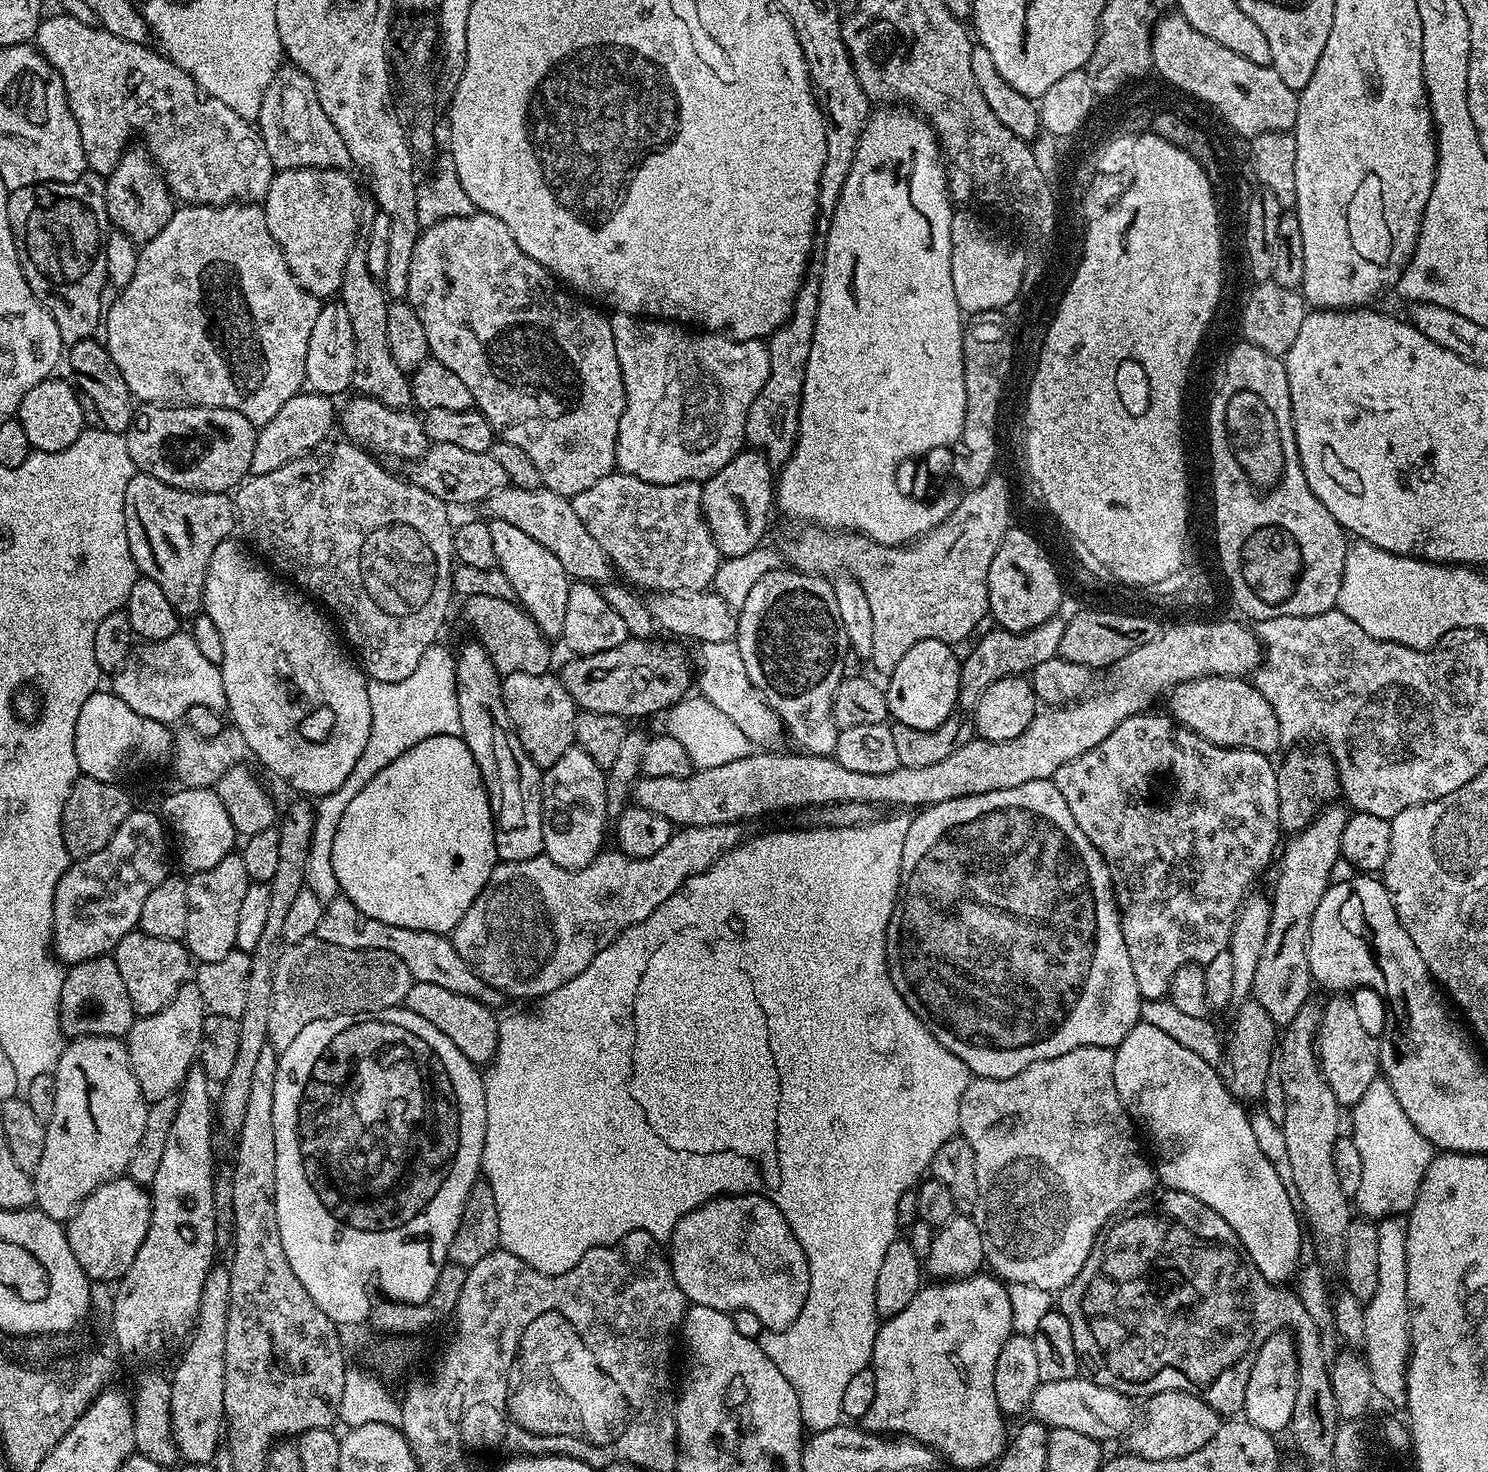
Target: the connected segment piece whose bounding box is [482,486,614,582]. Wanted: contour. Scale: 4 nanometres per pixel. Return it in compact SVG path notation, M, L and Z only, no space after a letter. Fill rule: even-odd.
M509 486L490 494L482 508L483 511L489 512L487 515L491 519L510 522L510 526L515 526L517 530L523 530L528 537L534 538L534 542L546 546L546 550L550 550L550 554L554 554L554 558L558 558L558 562L562 562L562 570L566 570L566 574L573 581L608 582L613 579L612 563L608 561L606 554L598 546L598 542L594 542L590 530L586 530L586 526L582 526L582 518L578 518L578 514L574 514L574 506L569 497L559 496L557 492L551 492L549 488L543 486Z

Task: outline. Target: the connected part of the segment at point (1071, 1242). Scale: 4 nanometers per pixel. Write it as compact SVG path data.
M1086 1046L1078 1050L1070 1050L1070 1054L1058 1054L1058 1058L1050 1058L1042 1062L1034 1062L1026 1066L1018 1074L1001 1080L983 1078L969 1079L966 1094L962 1094L962 1102L958 1106L959 1135L970 1142L974 1149L974 1170L978 1170L978 1202L974 1219L982 1234L982 1246L987 1267L999 1279L1009 1284L1025 1284L1038 1287L1040 1290L1059 1294L1064 1291L1074 1278L1078 1278L1078 1270L1086 1266L1086 1258L1090 1258L1090 1250L1094 1246L1096 1236L1104 1229L1106 1221L1111 1220L1117 1212L1135 1204L1137 1200L1147 1197L1152 1187L1157 1187L1158 1177L1154 1164L1144 1157L1140 1144L1135 1140L1137 1129L1134 1121L1120 1100L1118 1086L1114 1086L1115 1051L1102 1046Z

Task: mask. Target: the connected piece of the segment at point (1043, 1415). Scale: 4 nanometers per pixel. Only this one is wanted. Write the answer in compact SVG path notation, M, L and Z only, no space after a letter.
M1079 1375L1065 1380L1046 1380L1037 1385L1032 1399L1031 1415L1049 1429L1075 1430L1090 1438L1107 1442L1125 1435L1134 1423L1133 1401L1120 1392L1110 1390Z

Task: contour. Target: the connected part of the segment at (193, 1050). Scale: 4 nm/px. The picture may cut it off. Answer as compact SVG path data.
M186 982L180 987L178 994L170 998L168 1005L158 1010L158 1014L139 1017L132 1023L132 1028L126 1037L128 1057L134 1070L134 1078L138 1078L138 1086L145 1100L153 1102L179 1093L186 1074L197 1063L205 1015L206 1007L200 989L195 982Z

